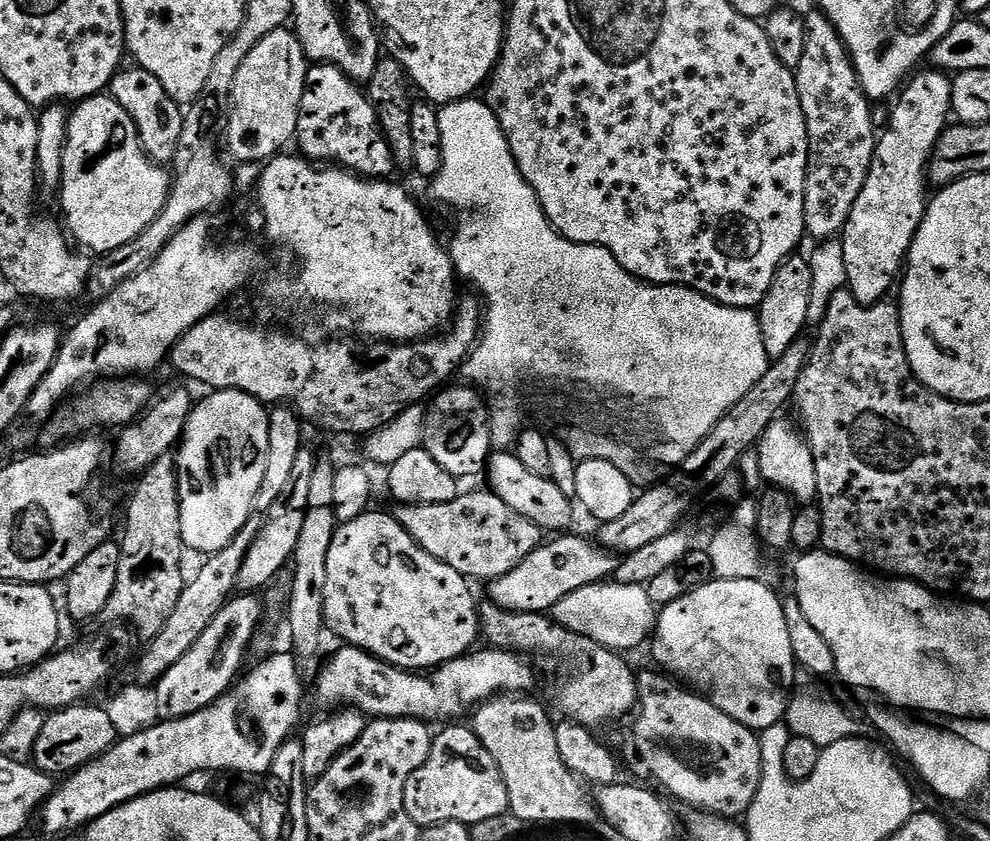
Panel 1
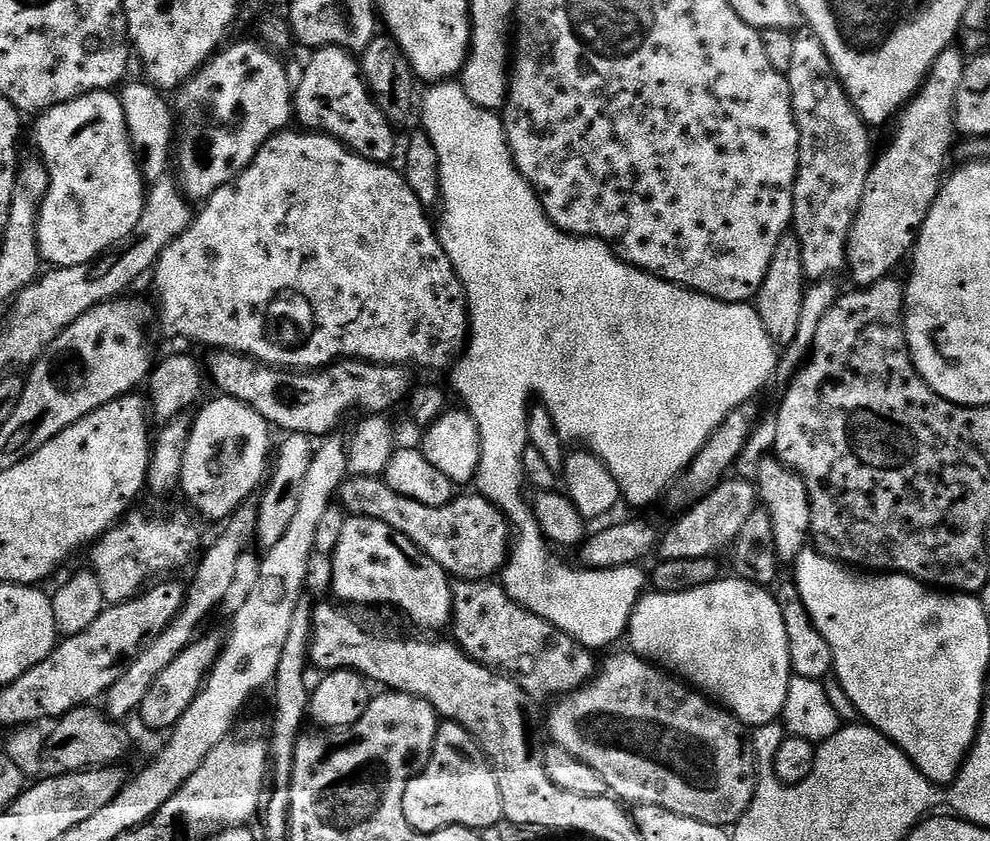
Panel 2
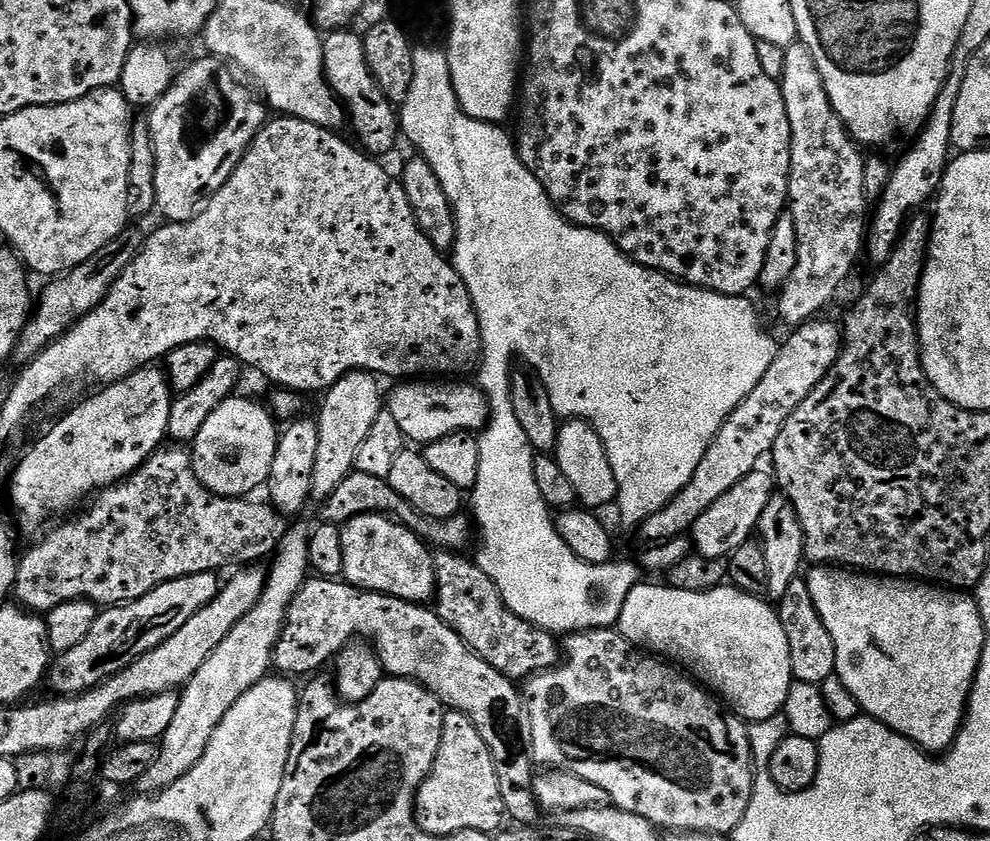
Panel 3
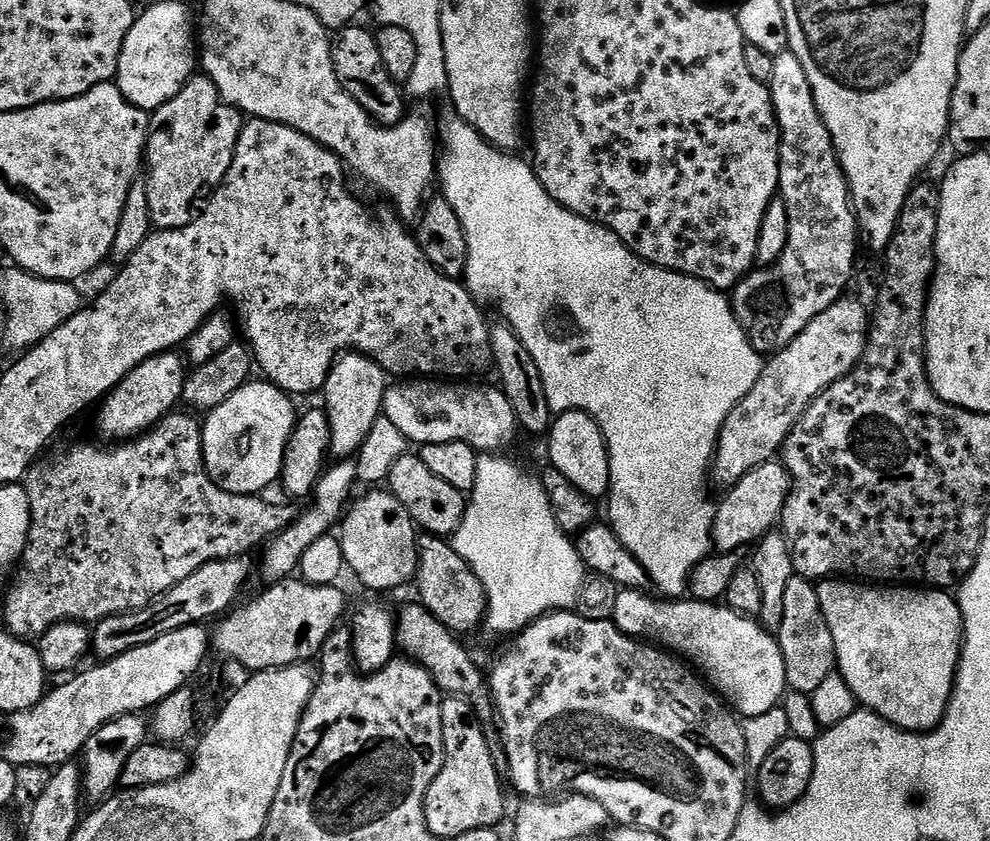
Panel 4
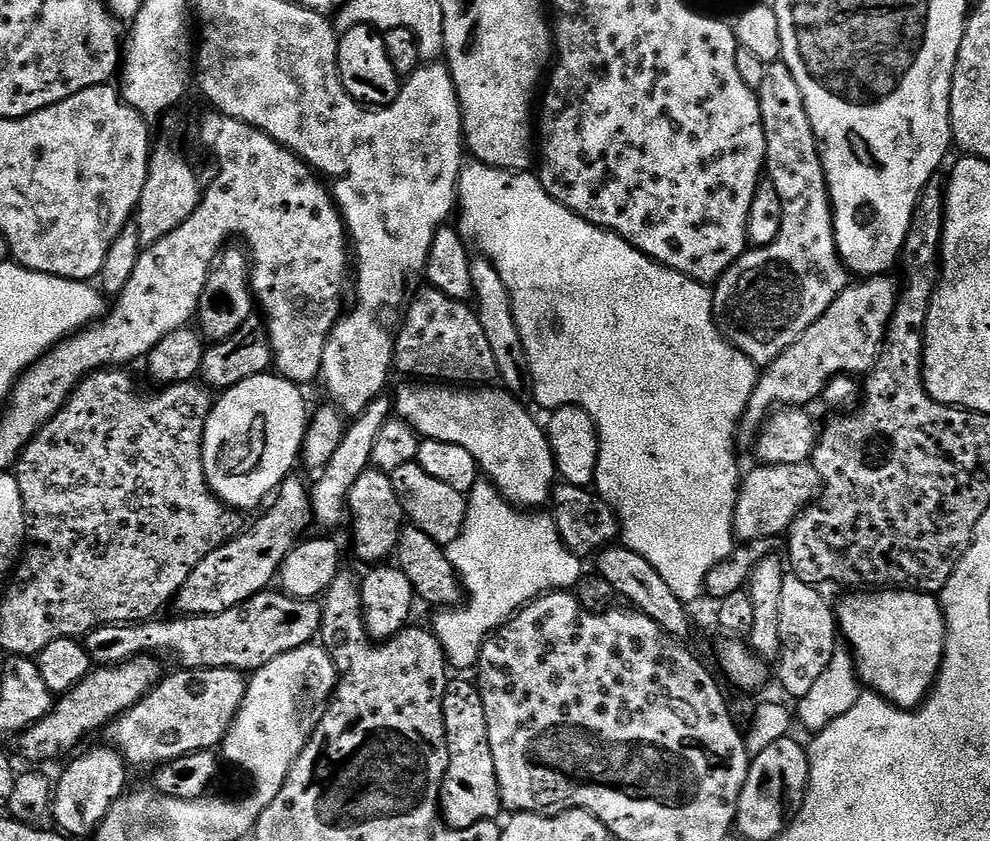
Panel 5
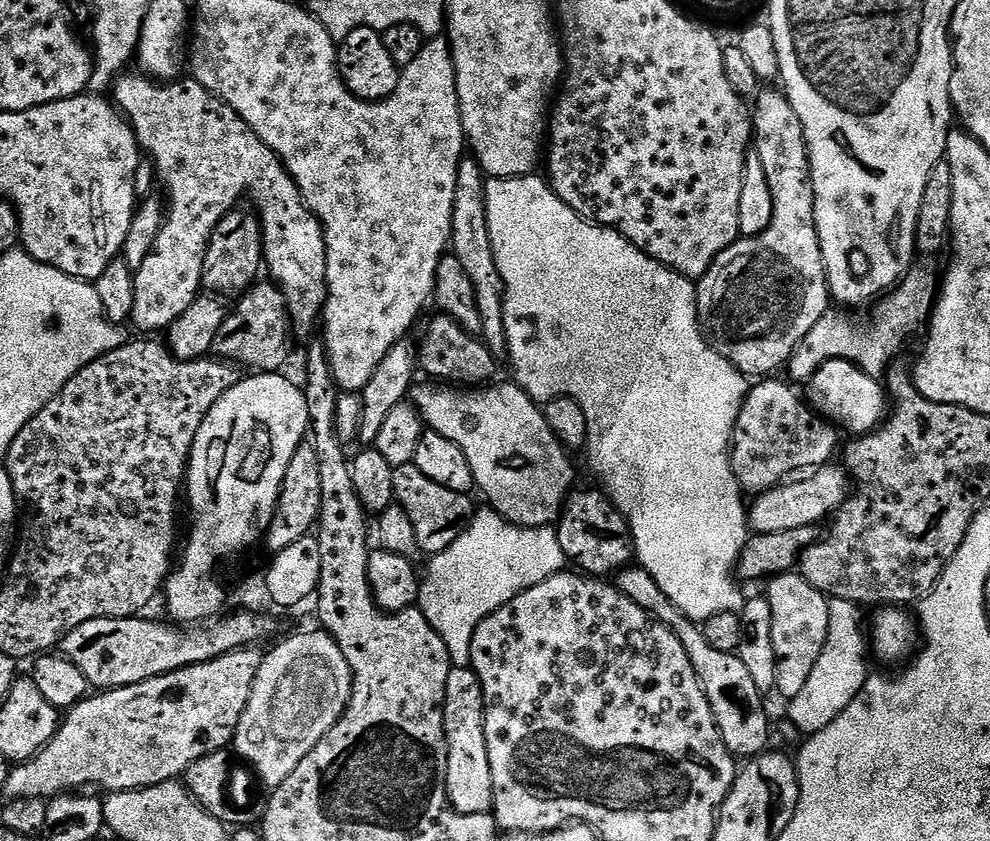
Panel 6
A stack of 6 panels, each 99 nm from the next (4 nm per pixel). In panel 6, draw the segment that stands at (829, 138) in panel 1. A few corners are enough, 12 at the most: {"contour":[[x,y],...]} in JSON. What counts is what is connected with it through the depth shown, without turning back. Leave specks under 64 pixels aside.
{"contour":[[756,93],[774,222],[699,277],[700,326],[768,378],[830,311],[802,118]]}

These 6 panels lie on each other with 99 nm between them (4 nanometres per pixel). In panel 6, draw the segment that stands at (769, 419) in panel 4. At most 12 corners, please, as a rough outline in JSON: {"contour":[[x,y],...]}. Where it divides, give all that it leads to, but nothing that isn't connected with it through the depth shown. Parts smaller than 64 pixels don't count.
{"contour":[[913,263],[868,321],[830,310],[788,360],[806,382],[849,360],[883,377],[931,321],[942,276]]}

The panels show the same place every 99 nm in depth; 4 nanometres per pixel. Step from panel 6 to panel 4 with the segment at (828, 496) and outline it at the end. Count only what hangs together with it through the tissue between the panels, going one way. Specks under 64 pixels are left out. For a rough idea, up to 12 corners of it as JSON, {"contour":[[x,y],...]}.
{"contour":[[783,463],[723,493],[715,551],[740,552],[777,527],[792,479]]}

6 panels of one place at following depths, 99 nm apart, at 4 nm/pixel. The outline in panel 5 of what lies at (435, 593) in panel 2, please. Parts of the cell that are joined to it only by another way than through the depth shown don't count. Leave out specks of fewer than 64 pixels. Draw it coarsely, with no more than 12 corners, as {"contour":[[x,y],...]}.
{"contour":[[391,475],[348,492],[352,544],[368,566],[395,553],[406,517]]}

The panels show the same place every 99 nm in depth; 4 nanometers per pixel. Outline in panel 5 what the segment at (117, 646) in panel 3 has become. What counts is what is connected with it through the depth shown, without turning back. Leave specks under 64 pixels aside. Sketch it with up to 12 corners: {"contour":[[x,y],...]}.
{"contour":[[296,474],[249,532],[206,554],[174,597],[222,614],[269,591],[314,524]]}

